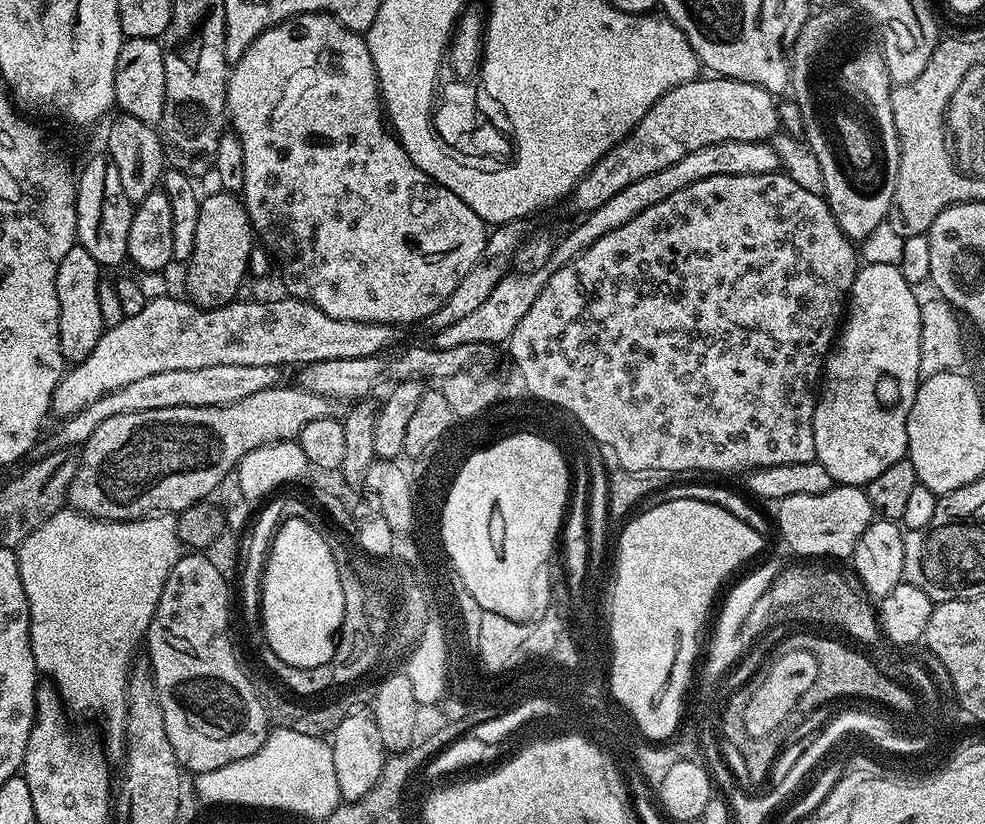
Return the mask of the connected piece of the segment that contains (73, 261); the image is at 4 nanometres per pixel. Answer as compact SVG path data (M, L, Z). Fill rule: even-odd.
M76 243L62 257L58 266L58 338L64 359L69 365L80 364L90 357L90 352L94 350L105 331L102 310L98 306L98 286L101 279L100 264L94 262L94 258L90 258L90 253L80 243Z

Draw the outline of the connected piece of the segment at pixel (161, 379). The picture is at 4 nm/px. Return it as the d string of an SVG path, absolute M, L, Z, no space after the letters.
M236 364L209 366L195 370L165 370L165 372L150 374L128 386L108 392L102 398L92 402L90 406L84 407L76 416L65 419L56 433L43 439L42 446L44 444L44 450L48 452L81 447L102 422L106 422L107 418L117 417L118 414L169 409L172 406L214 408L230 405L258 393L259 390L277 387L281 383L280 374L282 374L281 369L274 366L237 366Z

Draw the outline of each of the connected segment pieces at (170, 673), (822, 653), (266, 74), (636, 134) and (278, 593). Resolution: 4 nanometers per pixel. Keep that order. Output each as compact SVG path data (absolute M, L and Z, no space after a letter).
M204 554L181 555L180 561L174 566L174 570L170 570L166 578L166 586L162 586L162 594L158 598L158 606L154 610L154 618L150 622L146 637L146 648L148 644L146 659L151 662L152 674L156 677L158 698L162 702L162 718L166 718L166 738L170 738L170 746L174 746L176 761L180 763L181 769L188 771L189 768L192 774L218 770L230 762L238 762L242 758L254 755L263 746L270 731L268 725L270 716L263 712L259 695L256 693L257 685L244 673L244 668L240 665L235 650L232 649L232 640L228 637L228 587L230 587L229 581L218 574L217 567L208 562Z
M819 634L813 635L810 643L813 645L813 651L816 651L820 658L820 665L817 677L814 678L814 686L810 686L810 690L806 690L806 694L802 694L798 702L796 712L799 715L808 716L811 712L818 711L823 704L828 704L831 700L840 700L843 696L865 696L868 700L889 704L894 710L910 705L909 693L906 694L900 688L893 687L884 676L877 675L877 672L873 671L873 668L869 667L860 656L844 651L844 648L837 647L837 644L824 641Z
M307 12L306 14L295 16L289 20L283 20L282 23L275 24L273 28L268 28L264 33L258 34L258 36L250 42L249 48L231 65L228 74L226 102L228 103L226 120L230 125L231 131L235 132L237 138L240 139L242 158L246 162L246 178L244 179L242 199L246 206L246 210L248 211L250 222L252 223L252 230L255 239L259 241L259 243L261 240L261 242L265 244L263 247L266 249L267 255L271 257L273 261L276 259L277 262L280 263L280 272L284 275L284 284L288 287L287 295L289 297L310 302L314 306L318 306L318 310L322 310L322 314L326 314L330 318L345 320L346 322L378 322L379 324L390 324L393 326L401 326L400 324L416 324L419 320L421 323L427 321L428 316L434 314L434 310L438 310L438 306L445 304L450 298L450 294L454 294L454 290L462 282L462 278L466 278L466 274L470 274L474 262L478 262L478 258L486 250L489 233L486 231L484 220L478 218L478 214L474 214L474 210L470 210L470 206L466 206L466 202L462 202L462 198L458 198L458 194L446 190L446 186L434 182L425 174L425 172L418 170L418 166L414 166L414 162L408 157L404 147L390 131L389 125L382 115L380 84L376 80L376 67L370 58L367 39L365 39L361 33L352 32L345 24L339 24L339 22L337 22L334 17L329 16L327 12Z
M716 76L704 80L697 78L674 86L650 110L646 110L646 118L638 122L638 126L620 144L615 144L598 163L588 171L576 184L575 190L570 197L572 208L579 214L587 214L598 210L602 202L607 202L618 194L618 190L623 190L625 186L630 186L630 182L638 182L638 178L646 178L646 174L654 174L654 170L662 170L665 166L671 166L673 162L678 162L678 158L686 158L693 150L702 150L702 146L714 146L714 142L754 142L755 140L771 141L772 137L781 131L780 109L778 100L773 93L766 91L762 86L742 82L741 80L731 80L729 76Z
M302 519L286 520L276 529L268 549L260 589L260 622L267 651L282 658L282 662L305 670L331 665L340 624L344 620L344 595L338 566L326 544L325 533L318 529L316 524Z

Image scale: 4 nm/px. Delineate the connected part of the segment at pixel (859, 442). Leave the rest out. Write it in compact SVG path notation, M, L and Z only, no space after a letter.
M864 264L863 266L857 267L856 277L852 283L852 290L846 301L846 319L843 321L842 327L839 329L838 339L834 344L834 350L829 351L824 361L822 387L819 389L816 409L814 410L815 460L822 466L826 466L826 470L830 473L830 478L837 485L851 484L853 486L866 486L874 478L878 478L878 474L882 474L882 470L894 466L894 462L905 459L908 451L908 435L906 434L908 415L910 414L910 406L914 406L916 389L920 387L922 379L920 375L920 367L918 366L918 358L920 357L921 301L919 299L916 300L916 296L912 292L915 292L913 285L908 284L906 278L902 278L902 274L897 265Z

